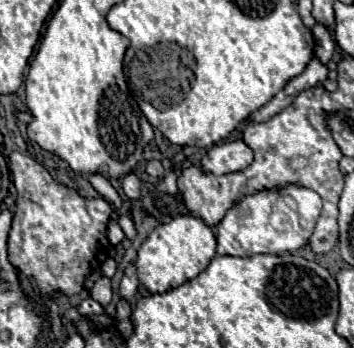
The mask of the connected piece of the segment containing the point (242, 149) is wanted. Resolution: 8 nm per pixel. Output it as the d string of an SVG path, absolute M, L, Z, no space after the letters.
M235 140L235 142L225 142L225 144L213 146L201 158L201 168L215 176L223 176L229 172L243 170L251 162L253 162L251 148L243 140Z

